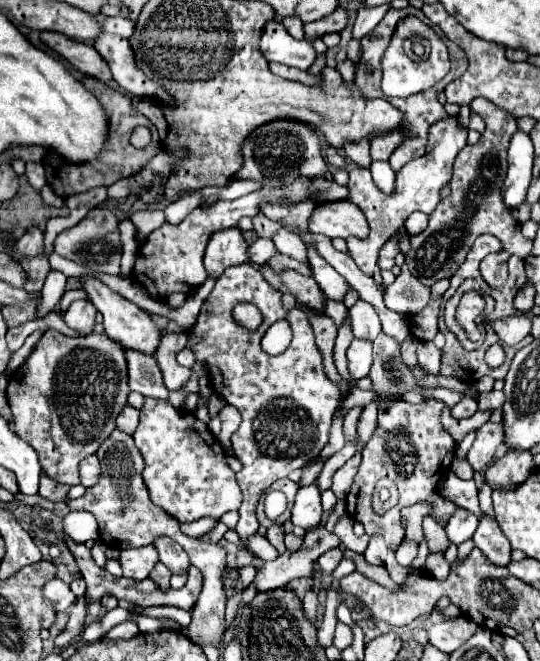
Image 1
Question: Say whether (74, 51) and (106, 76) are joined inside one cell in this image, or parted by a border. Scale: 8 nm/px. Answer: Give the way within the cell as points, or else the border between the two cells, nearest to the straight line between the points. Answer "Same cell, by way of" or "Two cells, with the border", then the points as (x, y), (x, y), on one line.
Same cell, by way of (90, 60)

